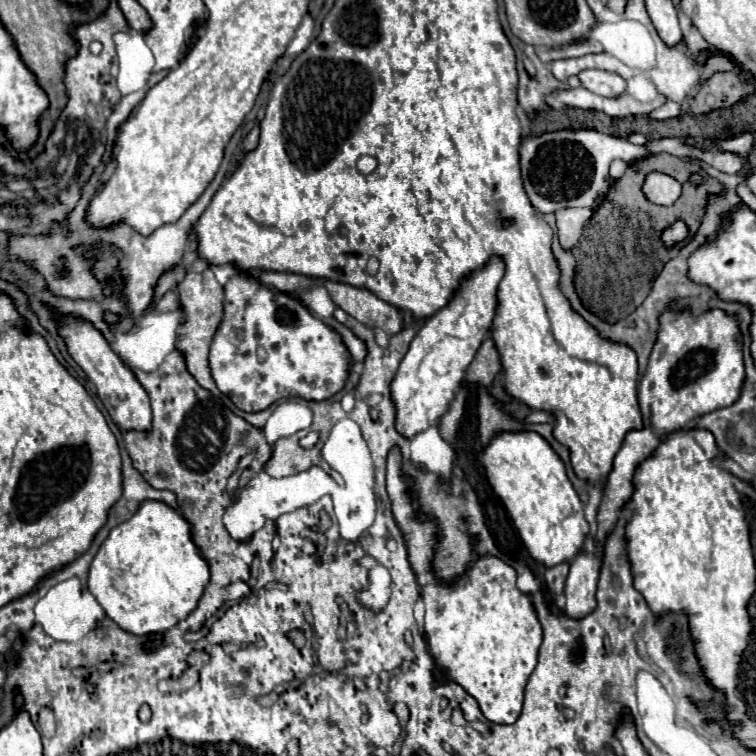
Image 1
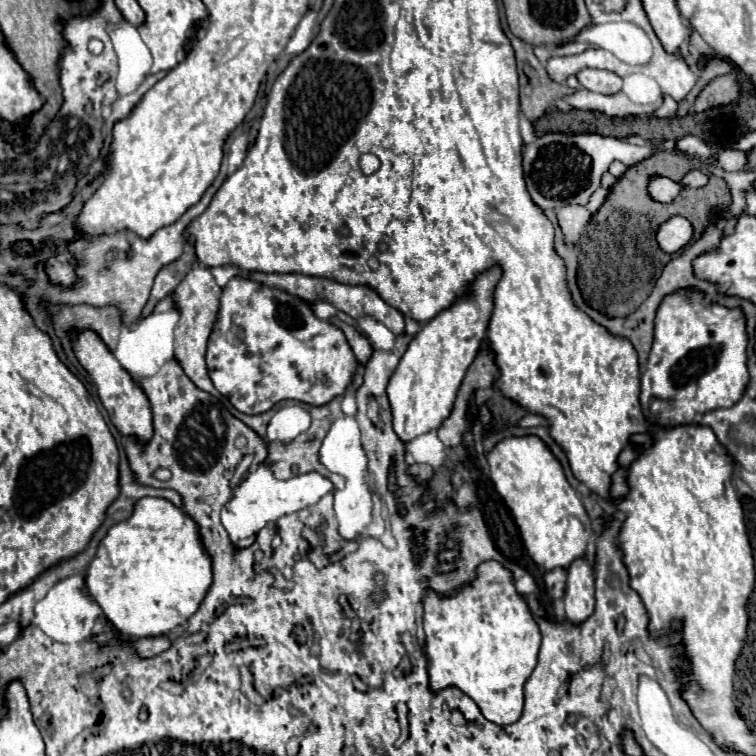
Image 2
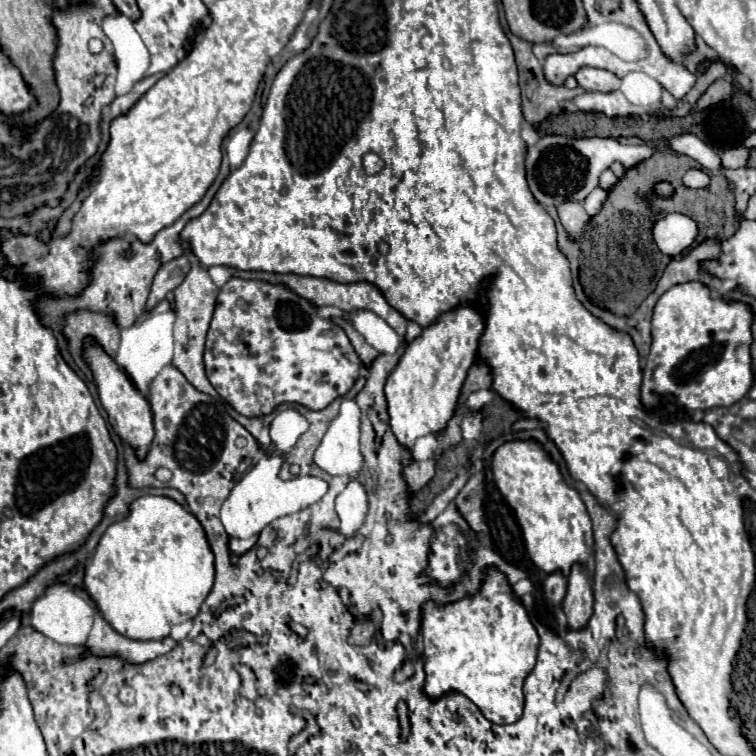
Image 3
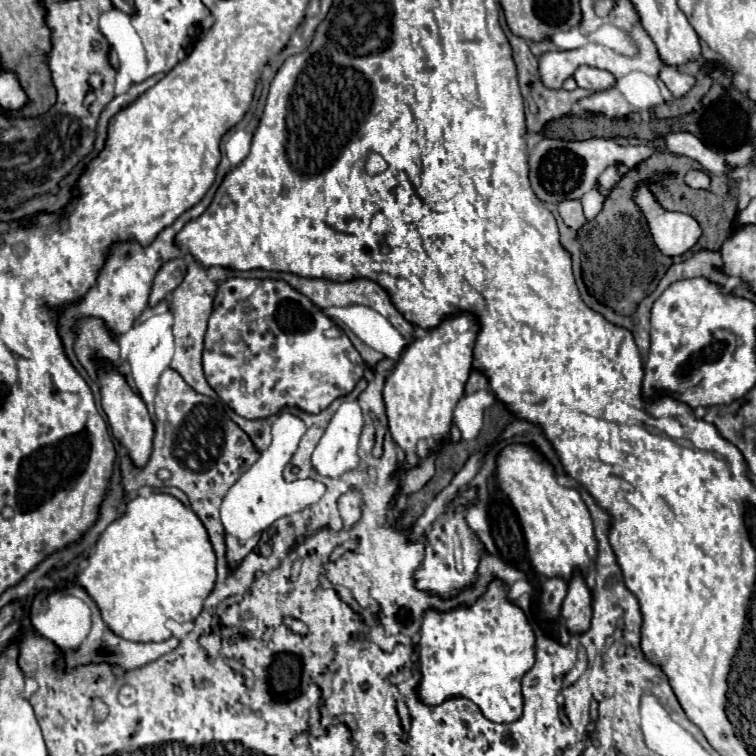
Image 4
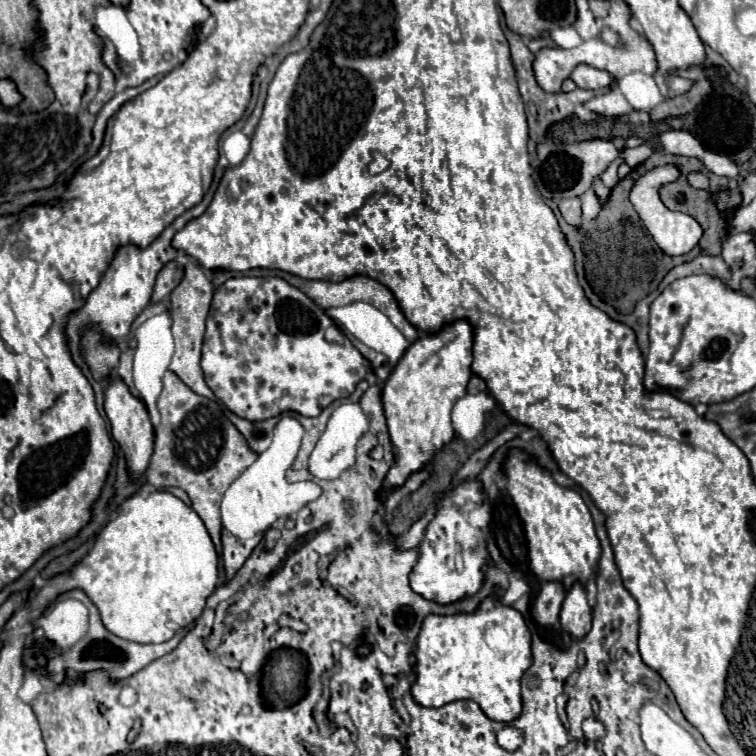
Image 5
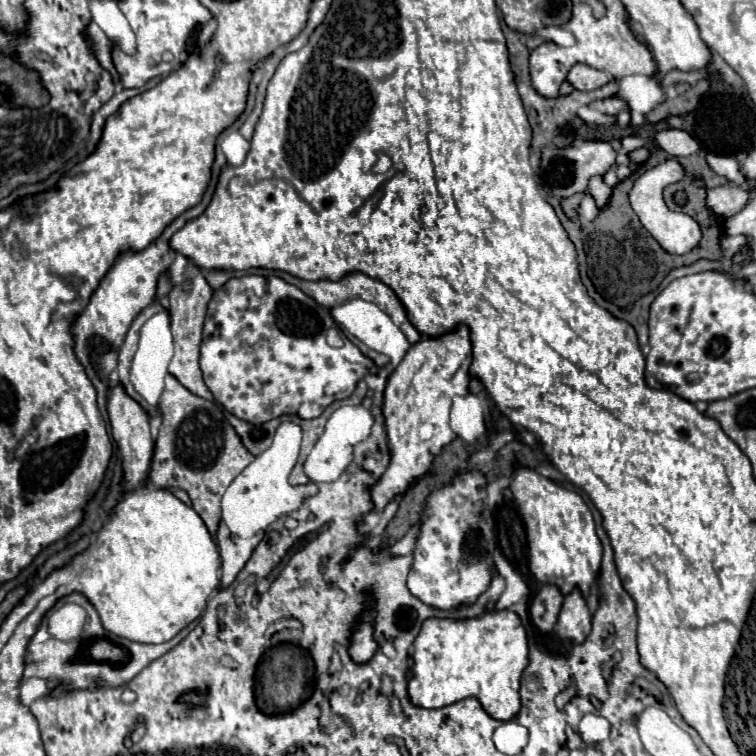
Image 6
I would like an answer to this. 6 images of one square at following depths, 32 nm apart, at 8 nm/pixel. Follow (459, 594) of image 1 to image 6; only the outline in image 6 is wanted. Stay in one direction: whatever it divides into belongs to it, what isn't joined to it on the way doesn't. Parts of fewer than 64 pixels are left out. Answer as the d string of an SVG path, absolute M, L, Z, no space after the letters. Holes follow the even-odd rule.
M488 610L476 620L438 620L422 624L414 640L408 696L414 706L442 708L474 696L496 720L510 720L520 710L518 684L528 664L528 640L514 612Z

